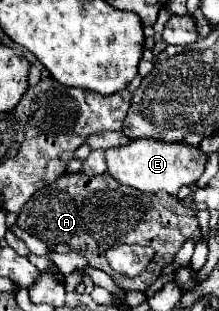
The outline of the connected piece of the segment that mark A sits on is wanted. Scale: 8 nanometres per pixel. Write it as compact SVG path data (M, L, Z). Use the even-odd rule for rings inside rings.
M81 172L75 174L63 174L63 178L57 178L55 182L51 182L49 186L37 190L37 194L33 194L33 198L27 200L27 204L23 206L23 210L19 212L17 218L17 226L21 230L25 230L27 234L43 240L51 250L65 254L65 252L75 252L81 254L83 258L87 258L91 268L99 268L103 272L107 272L113 282L123 288L123 290L147 290L161 274L161 268L169 262L175 260L175 254L179 252L179 248L183 246L183 242L187 238L195 238L197 242L201 240L201 230L197 224L197 216L195 216L195 208L193 206L185 206L181 204L175 196L165 194L165 192L139 192L133 190L129 186L123 186L119 182L115 182L115 178L111 178L107 172L101 176L85 176ZM113 244L139 244L139 246L151 246L155 250L153 260L149 262L149 266L145 268L145 274L139 274L135 278L131 278L131 284L125 284L125 276L117 274L111 270L111 266L107 264L105 258L105 250Z

